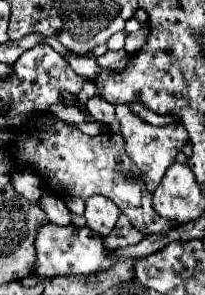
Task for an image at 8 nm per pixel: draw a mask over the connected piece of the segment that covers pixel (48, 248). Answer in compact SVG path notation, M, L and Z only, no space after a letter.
M47 223L39 229L37 241L37 261L35 261L35 275L39 277L55 277L55 275L95 275L103 269L107 269L113 259L109 257L109 251L103 251L103 239L101 235L91 233L87 227L59 227L55 223Z

